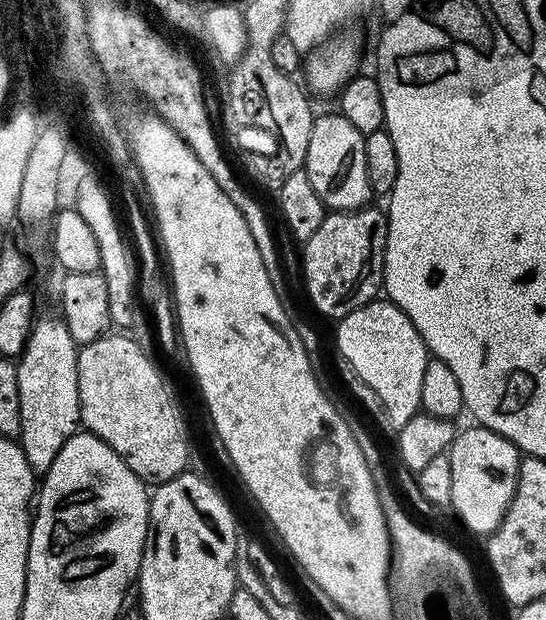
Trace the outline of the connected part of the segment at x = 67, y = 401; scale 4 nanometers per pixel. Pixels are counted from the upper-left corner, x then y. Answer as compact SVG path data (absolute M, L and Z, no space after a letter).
M40 317L33 323L33 328L28 334L27 344L17 361L18 370L18 404L22 408L20 433L18 441L26 460L30 464L33 474L44 475L54 464L54 456L62 452L62 444L70 440L81 429L80 397L78 396L77 356L79 349L75 340L70 336L63 319Z

